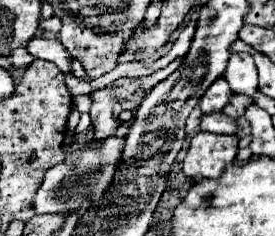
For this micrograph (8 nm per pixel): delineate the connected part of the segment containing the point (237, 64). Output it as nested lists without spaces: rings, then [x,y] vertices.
[[[231,53],[223,79],[227,79],[233,93],[255,97],[259,81],[257,81],[257,67],[253,63],[253,57],[249,53]]]

